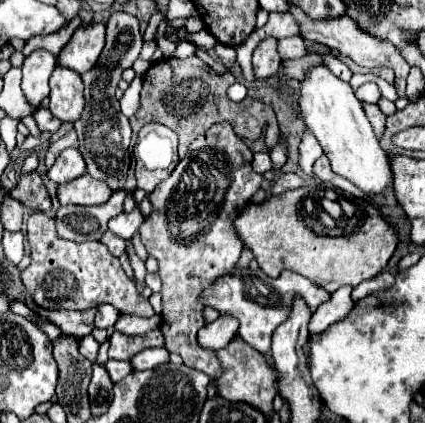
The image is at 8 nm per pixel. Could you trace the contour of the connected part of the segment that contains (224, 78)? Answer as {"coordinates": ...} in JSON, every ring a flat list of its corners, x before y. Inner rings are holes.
{"coordinates":[[199,57,189,59,161,59,149,67,143,79,141,89,141,107,139,111,129,119,133,127,133,135,139,133,139,129,145,123,161,123,173,129,179,135,179,157,183,159,187,153,189,143,203,135,211,125,227,121,233,125,237,135,247,141,255,141,261,137,263,127,267,125,267,113,273,113,265,103,245,97,241,103,235,103,227,97,229,85,235,83,235,77,231,73,217,75,207,63,203,63]]}

